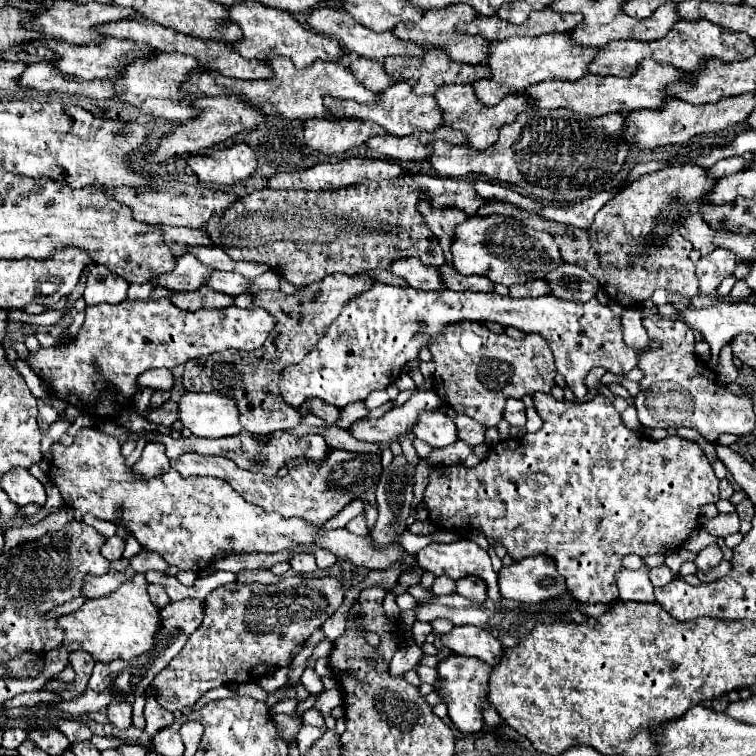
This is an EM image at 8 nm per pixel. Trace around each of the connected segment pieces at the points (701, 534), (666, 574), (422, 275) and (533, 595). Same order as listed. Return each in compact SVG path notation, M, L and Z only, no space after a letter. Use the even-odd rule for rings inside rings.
M697 529L697 531L693 531L693 535L689 535L689 539L683 543L683 549L691 551L691 553L699 553L699 551L705 549L709 543L717 543L717 537L709 535L705 529Z
M661 565L661 567L655 567L649 571L649 579L651 579L653 587L661 587L673 579L673 573L667 565Z
M399 259L391 265L391 273L403 277L413 289L421 291L443 291L447 289L441 283L441 275L437 275L437 267L423 265L419 259Z
M535 555L509 567L501 567L499 593L521 603L539 603L567 591L565 579L557 573L553 559Z

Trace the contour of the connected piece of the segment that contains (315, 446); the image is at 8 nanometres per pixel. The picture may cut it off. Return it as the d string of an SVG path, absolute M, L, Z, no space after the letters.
M241 431L239 435L233 435L233 437L221 437L221 439L201 439L201 437L195 437L195 435L173 439L171 435L147 433L147 441L165 445L165 453L167 453L169 459L177 459L179 455L183 455L187 451L195 451L199 455L223 455L223 457L231 459L233 463L237 463L237 467L243 467L247 471L255 469L255 471L261 471L263 475L269 475L269 477L275 477L277 471L281 467L285 467L289 461L299 461L299 459L319 461L321 457L325 457L325 451L327 451L327 443L321 435L297 437L297 435L291 435L291 433L285 433L285 431L271 433L267 437L267 441L263 441L257 435L247 433L247 431Z

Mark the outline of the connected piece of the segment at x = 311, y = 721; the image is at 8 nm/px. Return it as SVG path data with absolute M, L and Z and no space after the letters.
M312 707L303 713L303 724L314 725L316 727L322 728L325 723L320 712Z

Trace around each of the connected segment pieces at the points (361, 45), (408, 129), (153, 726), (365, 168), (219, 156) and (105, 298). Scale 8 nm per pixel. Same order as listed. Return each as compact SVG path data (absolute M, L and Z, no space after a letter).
M329 7L313 9L313 13L309 15L309 25L311 25L313 29L317 29L319 33L337 39L337 41L343 45L343 49L347 49L347 51L351 51L351 53L357 53L359 57L365 57L365 59L383 61L383 59L389 57L389 55L417 55L417 57L421 57L421 55L427 51L427 47L421 47L421 45L415 45L415 43L405 43L405 41L397 39L391 31L375 33L375 31L363 27L363 25L357 23L345 9L329 9Z
M399 81L399 83L391 85L387 91L381 93L381 101L373 103L373 105L327 97L325 107L327 107L327 113L331 115L331 119L341 119L343 117L343 119L373 121L373 123L385 127L387 133L397 135L397 137L405 137L405 135L411 135L411 133L417 133L417 131L435 131L437 127L443 125L443 111L435 103L435 97L415 95L413 93L413 81Z
M147 699L147 705L145 705L145 721L147 721L145 733L149 735L149 739L153 739L153 735L155 735L157 731L173 725L175 717L173 717L173 713L165 711L165 709L157 703L157 699Z
M351 157L345 161L339 161L335 165L329 163L321 163L315 165L311 169L305 171L297 171L297 173L279 173L275 177L271 177L267 181L267 187L271 189L313 189L313 191L335 191L341 187L349 187L349 185L357 185L357 183L365 183L365 181L385 181L385 179L395 179L399 175L403 175L405 169L399 163L393 163L389 159L359 159L359 157Z
M235 143L229 149L193 155L187 163L201 181L215 185L233 185L245 181L257 169L255 153L247 143Z
M93 265L87 275L87 287L85 287L85 303L97 305L97 303L121 303L127 299L129 283L121 279L119 275L113 275L107 267Z

